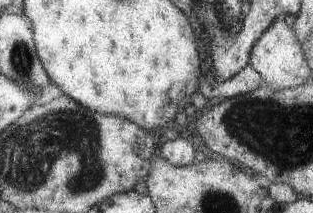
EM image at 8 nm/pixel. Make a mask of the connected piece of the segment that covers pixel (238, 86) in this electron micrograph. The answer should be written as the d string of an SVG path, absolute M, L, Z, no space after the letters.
M247 63L227 80L214 83L210 97L213 97L213 101L215 101L254 91L260 85L260 78L261 75L258 75Z

